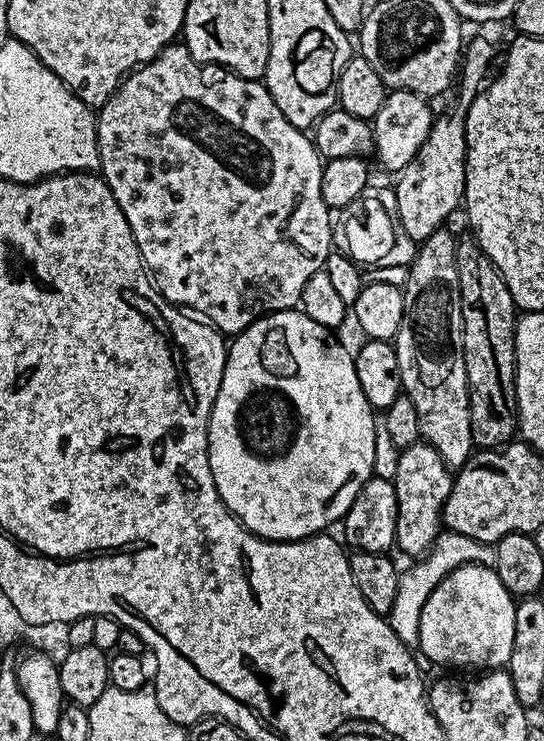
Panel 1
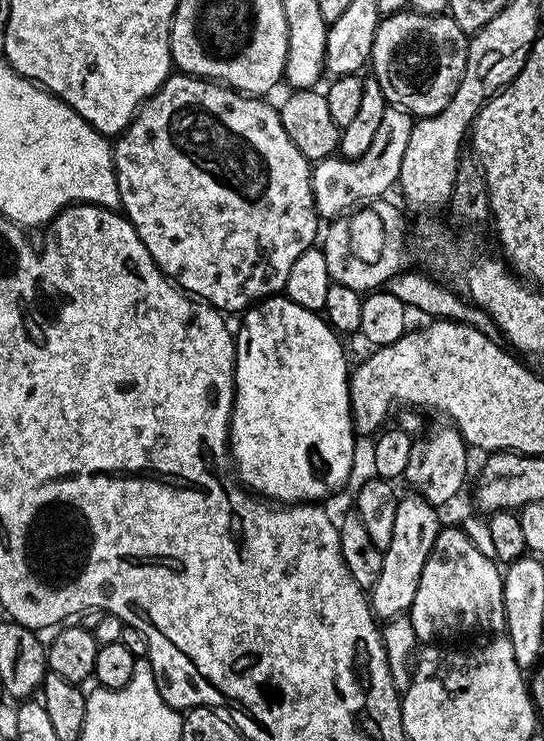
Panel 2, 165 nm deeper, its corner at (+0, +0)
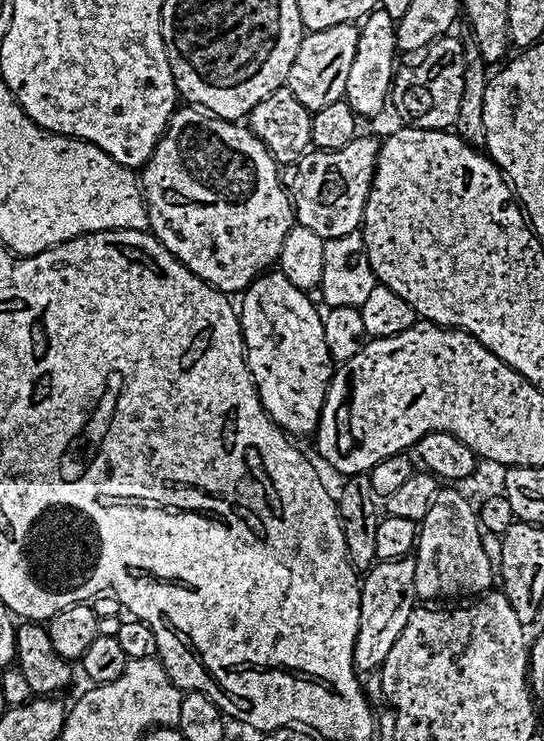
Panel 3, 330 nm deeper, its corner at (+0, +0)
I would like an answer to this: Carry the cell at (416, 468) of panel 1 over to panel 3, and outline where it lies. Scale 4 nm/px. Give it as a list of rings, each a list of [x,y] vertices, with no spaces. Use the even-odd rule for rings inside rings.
[[[401,558],[399,560],[382,560],[373,563],[367,569],[366,575],[360,584],[360,625],[356,635],[356,649],[352,663],[357,673],[375,673],[383,664],[386,654],[390,654],[390,646],[402,634],[406,622],[410,622],[410,614],[417,607],[418,597],[416,595],[416,561],[412,558]]]

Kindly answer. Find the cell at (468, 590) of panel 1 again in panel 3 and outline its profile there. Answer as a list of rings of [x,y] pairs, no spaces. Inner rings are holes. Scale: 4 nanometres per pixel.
[[[441,491],[430,506],[424,520],[418,524],[418,543],[414,549],[416,561],[416,595],[421,601],[432,602],[435,596],[476,598],[487,593],[494,580],[494,561],[486,558],[480,541],[482,529],[477,509],[463,491]]]

